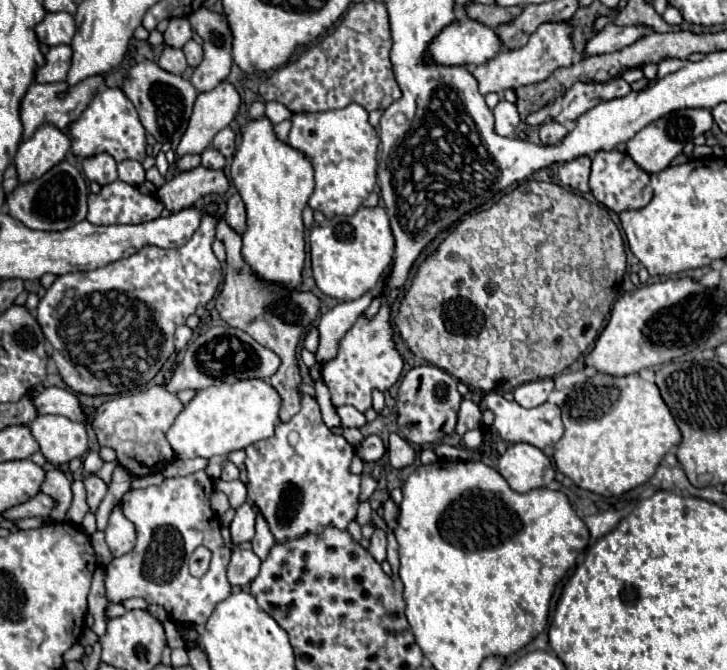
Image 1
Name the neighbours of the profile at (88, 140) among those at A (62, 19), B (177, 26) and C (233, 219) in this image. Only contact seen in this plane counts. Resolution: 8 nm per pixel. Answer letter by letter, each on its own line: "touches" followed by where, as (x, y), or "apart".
A: apart
B: apart
C: apart

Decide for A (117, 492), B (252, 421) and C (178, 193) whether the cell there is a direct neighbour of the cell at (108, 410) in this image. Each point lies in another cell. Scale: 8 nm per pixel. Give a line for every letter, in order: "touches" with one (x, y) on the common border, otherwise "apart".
A: touches (126, 468)
B: touches (168, 429)
C: apart

